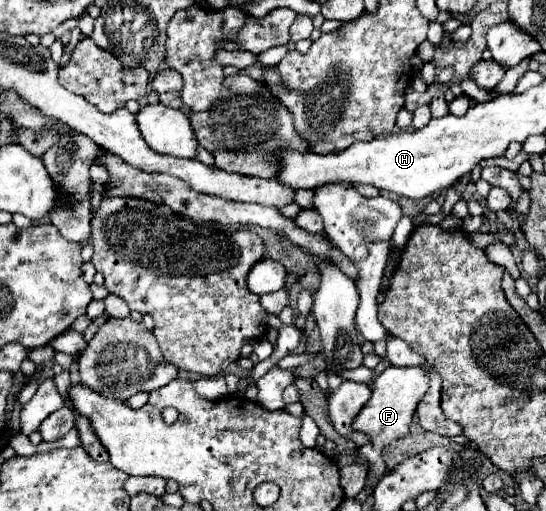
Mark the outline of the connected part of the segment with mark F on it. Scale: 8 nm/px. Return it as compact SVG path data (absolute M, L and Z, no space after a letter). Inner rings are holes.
M389 366L379 374L379 378L373 380L371 398L361 408L361 412L353 418L353 430L369 436L369 442L359 448L359 456L363 460L367 460L369 466L371 466L367 484L371 484L373 478L377 482L383 476L383 472L387 470L385 462L381 460L381 452L385 448L383 444L391 444L391 442L407 436L415 408L417 408L419 400L423 398L423 394L427 392L427 388L429 388L429 376L425 374L423 368L417 368L417 366L411 366L411 368Z

